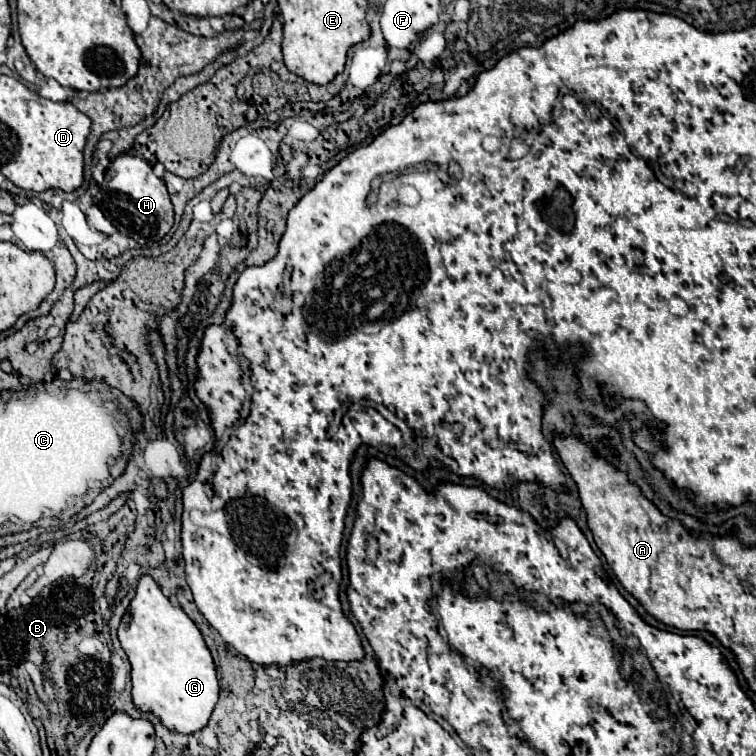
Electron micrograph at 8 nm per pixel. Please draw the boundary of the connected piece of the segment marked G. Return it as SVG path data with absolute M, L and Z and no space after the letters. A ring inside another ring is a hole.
M150 574L138 580L136 596L118 626L118 638L132 664L134 704L144 712L156 712L162 724L176 732L192 734L204 728L220 692L214 658L194 620L164 596Z

